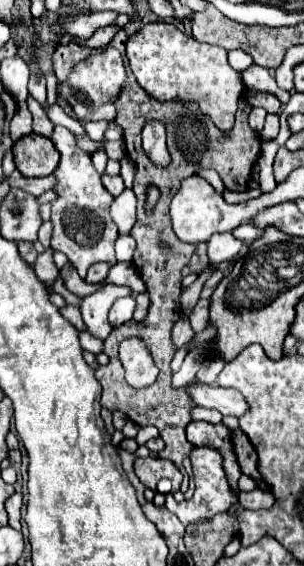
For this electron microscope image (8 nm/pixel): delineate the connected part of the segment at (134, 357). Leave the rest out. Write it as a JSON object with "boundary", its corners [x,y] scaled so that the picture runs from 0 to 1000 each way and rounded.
{"boundary":[[[434,595],[395,608],[395,638],[414,655],[414,677],[434,684],[500,680],[520,666],[520,652],[461,597]]]}

